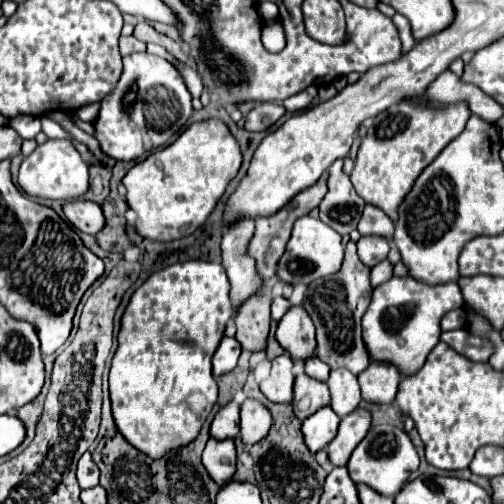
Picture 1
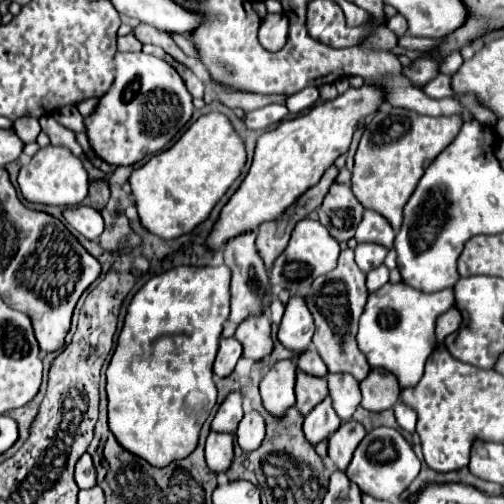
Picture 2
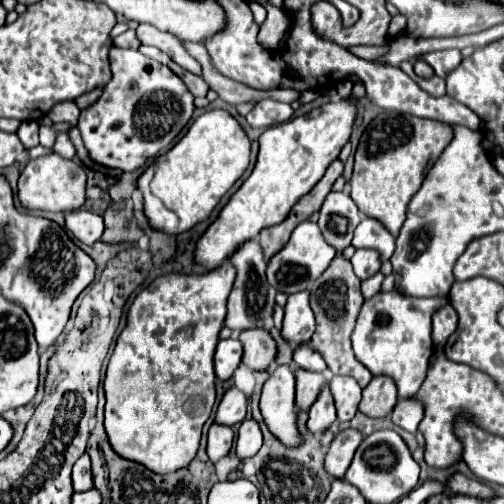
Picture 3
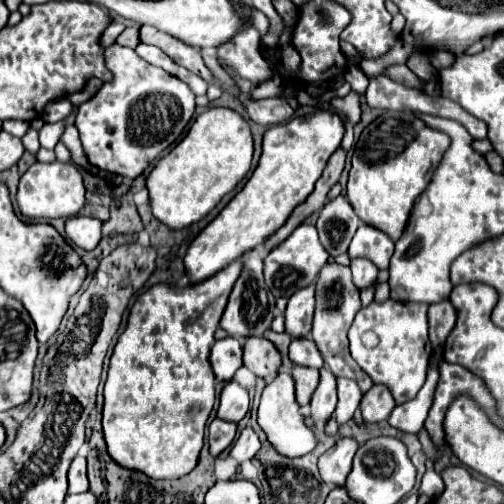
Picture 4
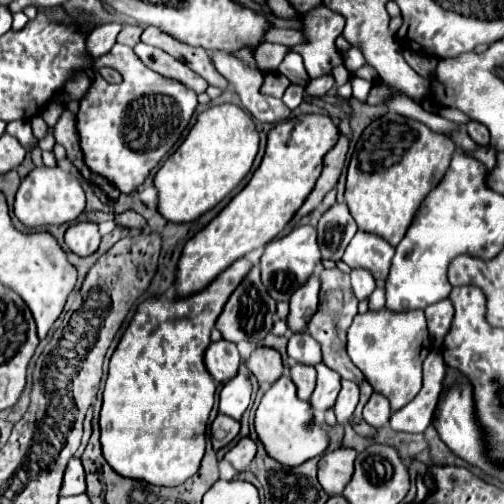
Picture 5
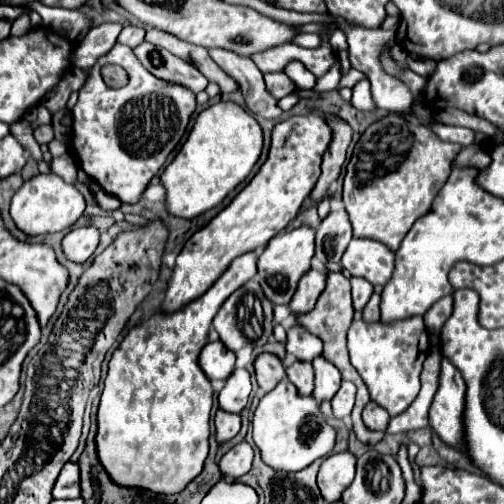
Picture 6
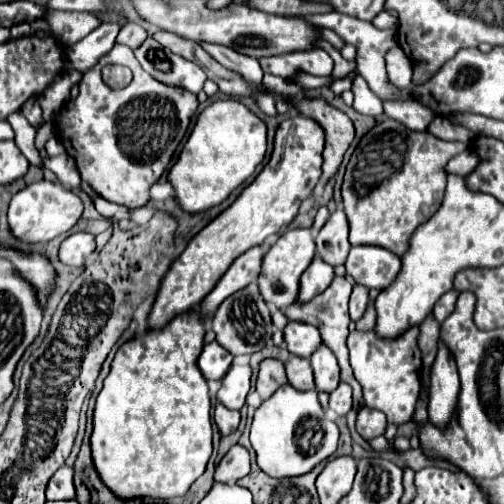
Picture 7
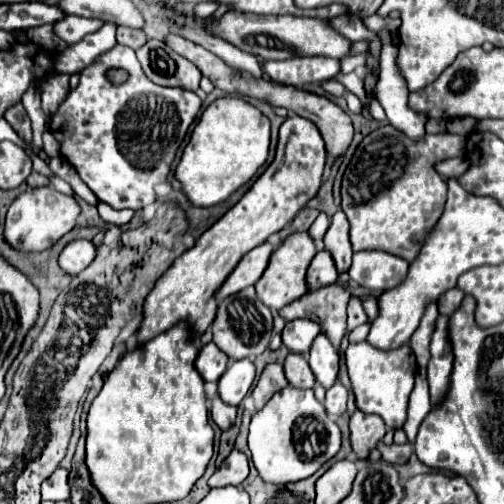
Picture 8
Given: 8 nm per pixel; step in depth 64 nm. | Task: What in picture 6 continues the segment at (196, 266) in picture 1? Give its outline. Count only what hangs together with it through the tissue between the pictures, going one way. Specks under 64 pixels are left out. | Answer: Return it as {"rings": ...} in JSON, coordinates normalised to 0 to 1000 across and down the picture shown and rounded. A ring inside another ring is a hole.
{"rings":[[[516,496],[472,508],[452,536],[425,560],[425,567],[393,595],[369,603],[361,615],[325,627],[310,619],[298,635],[266,647],[254,667],[226,694],[218,734],[206,754],[206,774],[194,806],[194,857],[190,897],[218,952],[246,968],[282,968],[310,980],[361,976],[405,929],[417,873],[417,813],[421,813],[421,766],[401,730],[393,726],[397,694],[413,679],[413,655],[437,603],[508,548],[508,520]]]}

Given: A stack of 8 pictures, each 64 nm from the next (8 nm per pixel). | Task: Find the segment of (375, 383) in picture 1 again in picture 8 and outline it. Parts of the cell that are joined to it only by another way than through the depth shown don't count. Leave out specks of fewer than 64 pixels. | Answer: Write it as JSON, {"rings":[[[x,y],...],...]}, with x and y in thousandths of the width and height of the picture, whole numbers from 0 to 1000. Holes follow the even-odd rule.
{"rings":[[[702,817],[694,825],[694,881],[698,897],[710,913],[730,913],[734,897],[746,889],[746,881],[762,869],[766,841],[754,833],[754,825]]]}

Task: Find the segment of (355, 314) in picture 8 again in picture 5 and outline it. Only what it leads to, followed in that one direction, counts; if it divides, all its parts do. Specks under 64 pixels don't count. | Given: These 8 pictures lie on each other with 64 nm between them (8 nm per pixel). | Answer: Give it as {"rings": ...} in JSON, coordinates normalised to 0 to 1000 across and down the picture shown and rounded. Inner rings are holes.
{"rings":[[[718,532],[698,536],[694,548],[698,548],[698,575],[702,575],[702,587],[706,587],[714,599],[726,595],[726,591],[738,583],[738,575],[746,571],[738,548],[730,548],[730,540],[722,540]]]}

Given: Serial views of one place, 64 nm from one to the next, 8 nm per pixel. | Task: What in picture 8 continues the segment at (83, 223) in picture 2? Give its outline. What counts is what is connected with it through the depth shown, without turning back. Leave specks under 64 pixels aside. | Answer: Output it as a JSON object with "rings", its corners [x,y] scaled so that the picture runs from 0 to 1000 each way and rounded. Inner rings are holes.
{"rings":[[[147,476],[147,480],[139,480],[123,496],[123,504],[115,512],[119,532],[139,548],[155,548],[167,532],[175,532],[183,524],[183,516],[190,508],[187,496],[190,492],[187,492],[187,484],[179,476]]]}

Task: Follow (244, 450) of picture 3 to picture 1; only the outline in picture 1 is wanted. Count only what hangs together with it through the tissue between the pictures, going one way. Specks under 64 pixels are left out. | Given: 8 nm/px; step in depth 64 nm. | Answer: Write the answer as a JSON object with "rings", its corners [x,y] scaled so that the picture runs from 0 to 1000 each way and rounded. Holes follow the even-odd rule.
{"rings":[[[488,794],[476,813],[476,873],[488,889],[512,881],[528,861],[540,841],[536,817],[512,798],[512,794]]]}

